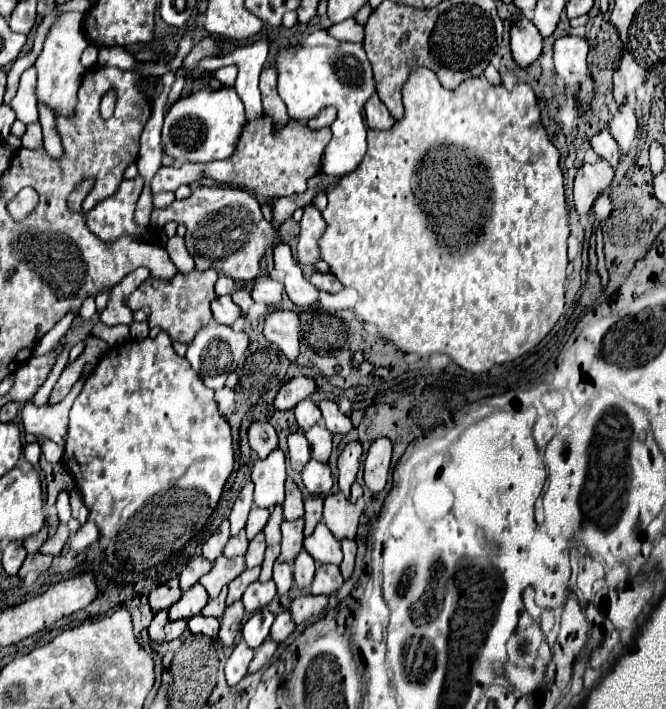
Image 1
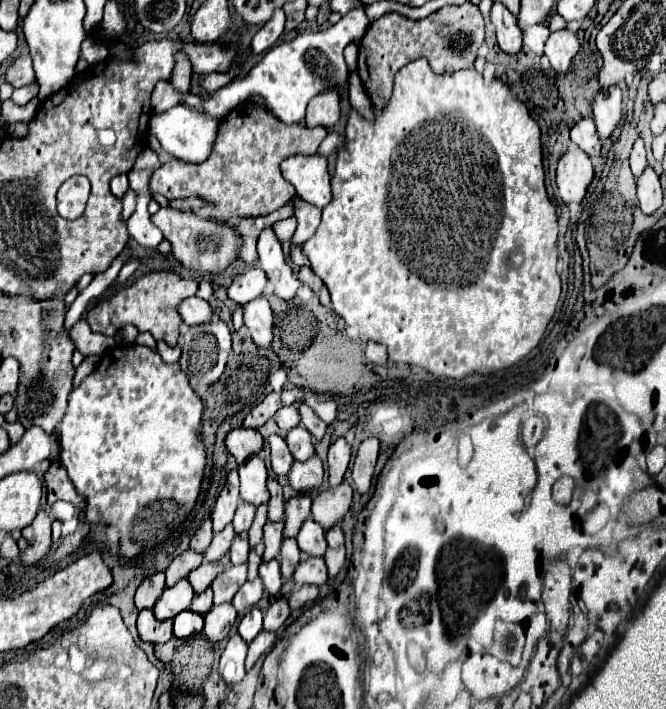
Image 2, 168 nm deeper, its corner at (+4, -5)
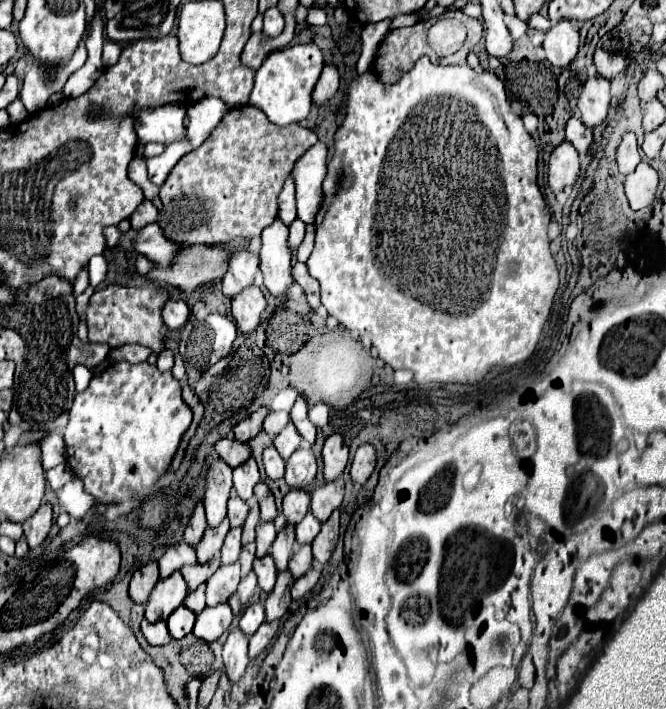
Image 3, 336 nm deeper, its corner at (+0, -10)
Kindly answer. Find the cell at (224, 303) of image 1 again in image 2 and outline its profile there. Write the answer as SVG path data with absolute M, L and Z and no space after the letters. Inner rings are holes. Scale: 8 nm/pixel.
M192 296L192 298L186 298L180 304L180 316L184 318L186 324L196 326L196 324L210 322L212 316L214 316L214 308L210 306L210 302L206 302L206 300L198 298L198 296Z

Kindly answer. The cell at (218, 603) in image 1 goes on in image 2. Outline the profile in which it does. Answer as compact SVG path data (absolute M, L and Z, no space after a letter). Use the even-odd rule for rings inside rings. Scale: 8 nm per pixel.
M208 588L204 594L200 594L200 596L196 596L196 598L192 600L190 610L192 610L192 612L198 612L198 614L208 614L208 610L210 610L212 606L214 606L214 604L212 604L212 588Z

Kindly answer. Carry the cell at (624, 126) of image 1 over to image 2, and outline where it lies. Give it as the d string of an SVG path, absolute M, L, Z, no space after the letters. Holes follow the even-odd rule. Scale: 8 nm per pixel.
M612 86L608 96L598 94L592 102L592 110L598 136L602 140L610 138L616 126L622 122L622 90L618 86Z

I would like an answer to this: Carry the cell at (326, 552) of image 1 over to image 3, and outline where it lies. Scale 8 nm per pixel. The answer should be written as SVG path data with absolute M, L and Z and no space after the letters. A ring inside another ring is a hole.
M308 513L300 523L296 523L296 541L298 545L308 545L320 533L320 521Z

